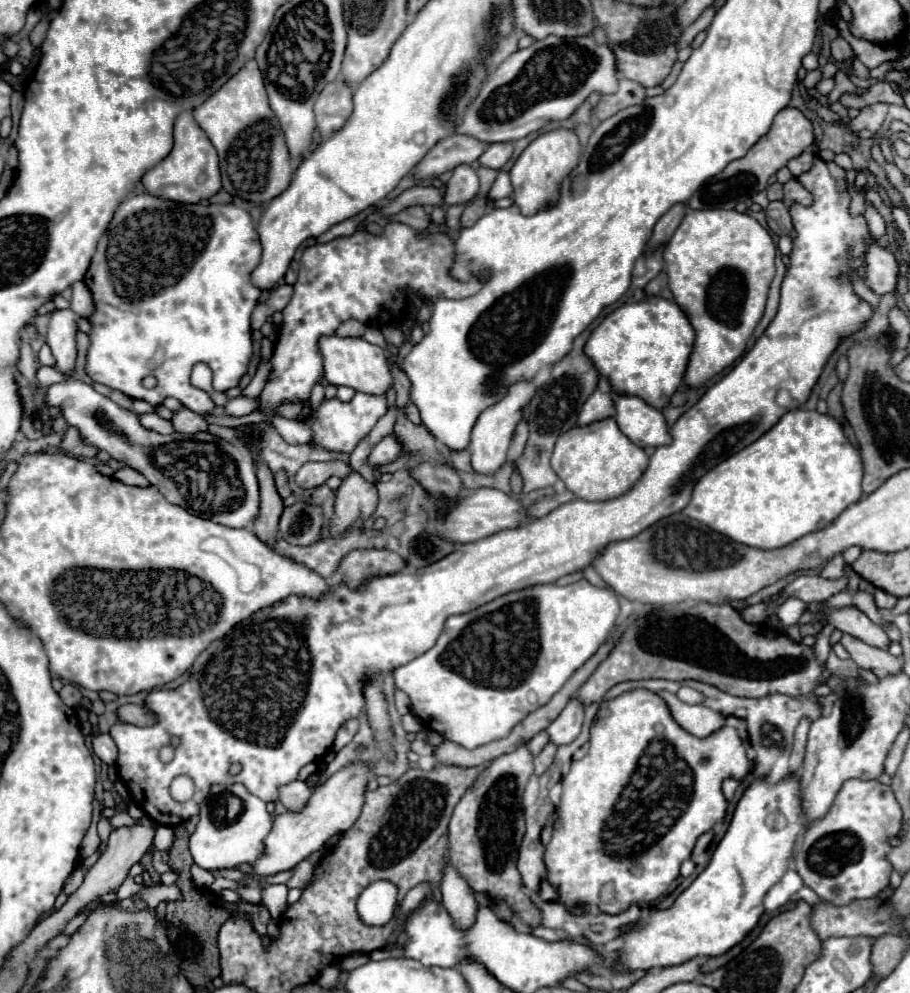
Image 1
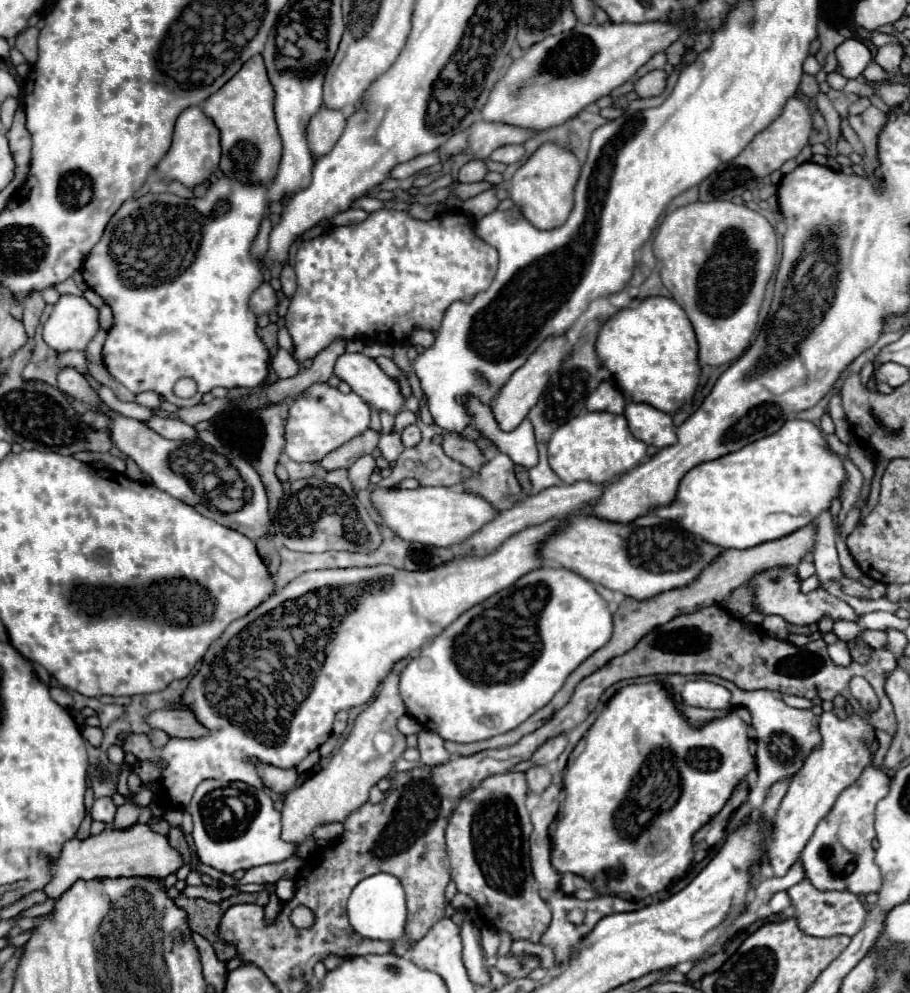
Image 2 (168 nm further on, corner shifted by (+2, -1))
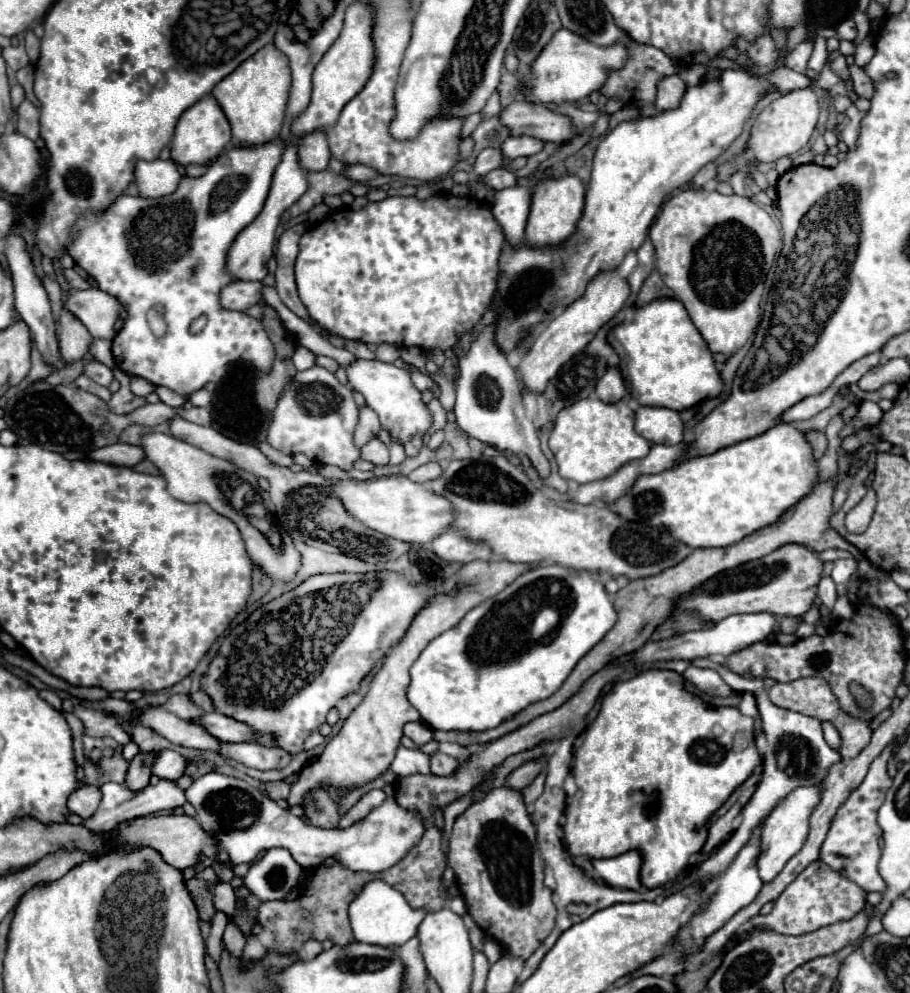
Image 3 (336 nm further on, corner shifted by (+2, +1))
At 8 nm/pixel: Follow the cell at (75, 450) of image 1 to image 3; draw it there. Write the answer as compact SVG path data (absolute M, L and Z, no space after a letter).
M113 368L113 378L121 382L121 388L107 402L107 408L111 412L115 412L115 414L129 414L131 410L137 410L137 408L147 404L145 398L139 398L139 396L135 396L129 390L129 376L125 372L121 372L119 368Z

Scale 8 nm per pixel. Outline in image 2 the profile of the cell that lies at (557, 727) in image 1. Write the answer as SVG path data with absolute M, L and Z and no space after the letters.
M567 734L547 740L547 742L533 754L533 758L531 758L533 766L547 766L549 762L557 760L559 754L565 750L565 746L567 746Z

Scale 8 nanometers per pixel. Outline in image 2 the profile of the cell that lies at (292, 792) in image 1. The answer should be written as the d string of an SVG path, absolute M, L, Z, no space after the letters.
M251 758L251 764L255 764L259 778L273 792L289 792L295 786L297 776L299 776L297 768L283 770L283 768L275 768L275 766L269 766L269 764L261 764L261 762L257 762L257 758Z

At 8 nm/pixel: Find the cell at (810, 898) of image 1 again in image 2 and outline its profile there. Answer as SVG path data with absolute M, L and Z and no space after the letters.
M785 892L775 894L775 896L771 898L769 906L771 906L771 912L773 912L773 914L781 914L781 910L789 908L789 898L787 898L787 894L785 894Z

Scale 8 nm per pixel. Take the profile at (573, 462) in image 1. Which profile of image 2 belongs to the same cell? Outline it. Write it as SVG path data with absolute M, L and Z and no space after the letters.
M583 412L559 426L549 440L549 464L565 484L579 480L591 480L597 484L611 482L623 472L635 468L645 458L645 452L647 444L629 432L625 416L611 412Z

